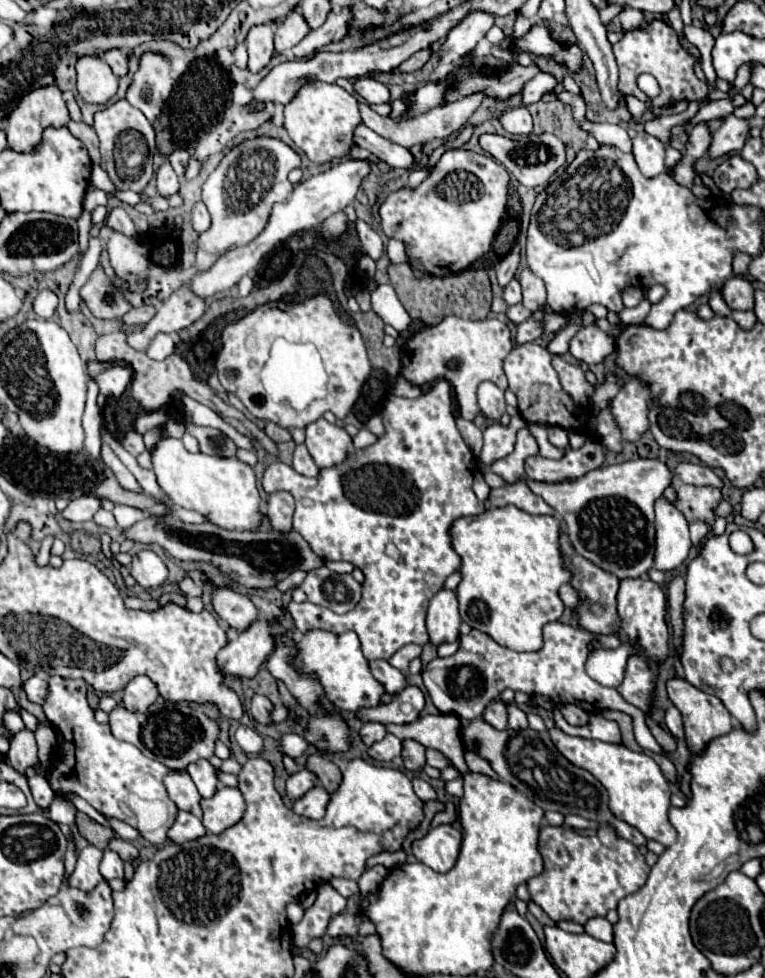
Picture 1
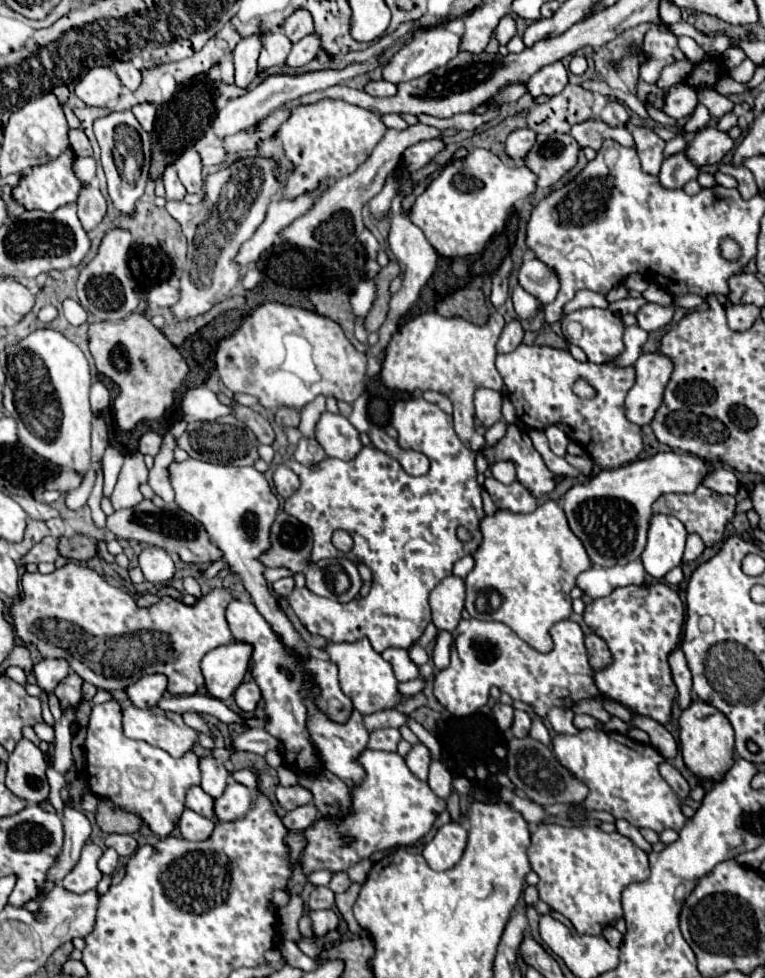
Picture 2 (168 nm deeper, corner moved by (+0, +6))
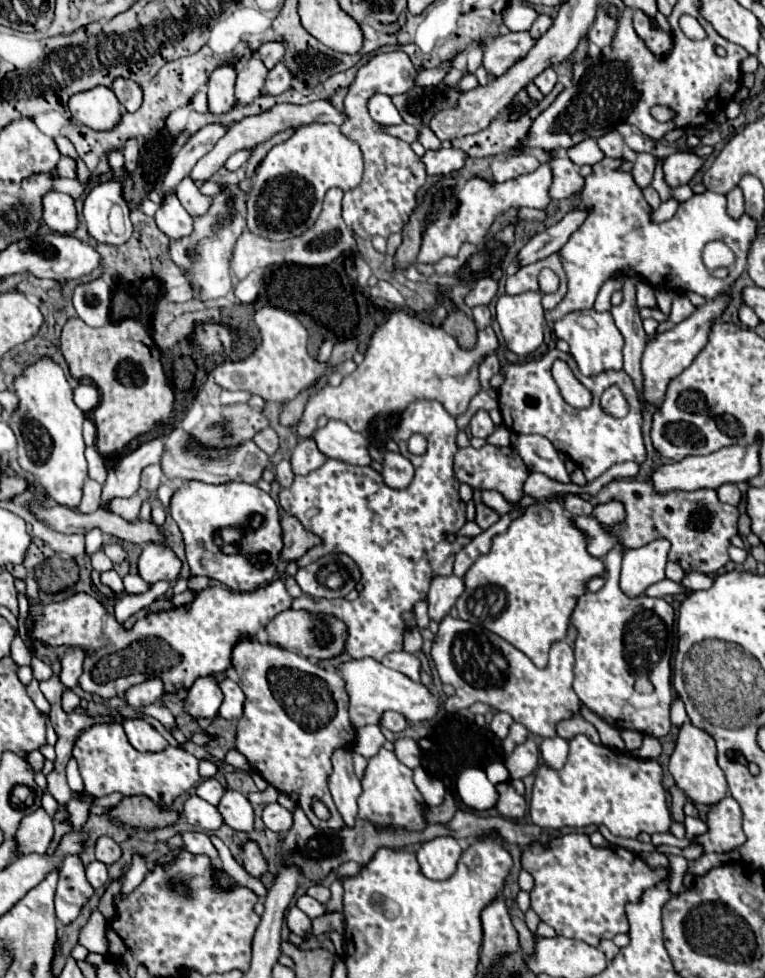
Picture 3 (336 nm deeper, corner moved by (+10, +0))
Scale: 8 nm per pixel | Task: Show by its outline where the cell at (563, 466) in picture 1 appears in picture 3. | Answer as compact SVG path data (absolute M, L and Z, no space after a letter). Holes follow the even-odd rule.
M484 445L480 449L474 447L464 447L458 449L454 455L454 479L458 483L466 483L472 489L492 489L498 491L508 503L516 503L524 493L522 485L528 477L528 467L518 459L518 453L512 447L494 447L494 445Z

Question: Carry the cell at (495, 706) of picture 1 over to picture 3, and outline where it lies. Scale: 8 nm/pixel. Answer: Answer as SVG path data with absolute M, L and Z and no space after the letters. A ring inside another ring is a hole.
M496 713L492 723L490 723L490 729L492 733L498 737L498 739L504 739L508 735L508 729L512 725L512 717L506 715L506 713Z

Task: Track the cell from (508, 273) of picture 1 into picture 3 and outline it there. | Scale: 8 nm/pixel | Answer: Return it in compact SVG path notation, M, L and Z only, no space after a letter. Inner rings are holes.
M476 307L472 317L474 317L474 323L476 323L476 327L478 327L478 329L484 329L486 325L490 325L490 319L492 319L492 315L490 315L488 307Z

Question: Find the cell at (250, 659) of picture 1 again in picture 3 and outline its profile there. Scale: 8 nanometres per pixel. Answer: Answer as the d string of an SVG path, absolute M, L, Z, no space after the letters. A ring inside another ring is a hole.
M200 677L188 691L184 699L184 711L194 719L212 719L218 715L218 707L222 703L222 691L218 691L218 683L214 677Z

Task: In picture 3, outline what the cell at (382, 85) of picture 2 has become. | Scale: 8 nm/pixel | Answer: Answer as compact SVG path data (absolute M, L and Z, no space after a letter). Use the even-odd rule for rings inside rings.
M374 95L368 103L368 109L370 109L370 117L380 123L380 125L400 125L402 123L402 117L398 113L398 109L394 107L392 99L388 95Z

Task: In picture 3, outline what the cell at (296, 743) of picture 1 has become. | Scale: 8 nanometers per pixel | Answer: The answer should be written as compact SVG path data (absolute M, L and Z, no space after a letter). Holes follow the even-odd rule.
M204 779L196 787L196 795L202 797L204 801L212 803L212 805L218 805L220 799L222 799L222 795L224 795L224 787L218 781L214 781L214 779Z

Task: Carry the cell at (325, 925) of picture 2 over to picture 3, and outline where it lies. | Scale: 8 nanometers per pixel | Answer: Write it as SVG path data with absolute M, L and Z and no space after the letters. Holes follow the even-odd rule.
M294 905L294 907L290 907L288 909L288 915L286 915L286 925L288 925L288 929L292 931L292 933L296 933L296 935L300 935L300 937L304 937L308 931L310 931L310 919Z

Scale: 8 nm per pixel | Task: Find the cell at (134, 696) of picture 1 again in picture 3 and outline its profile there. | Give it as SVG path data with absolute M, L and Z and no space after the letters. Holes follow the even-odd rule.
M154 677L154 679L146 679L144 683L138 683L138 685L130 687L126 691L126 701L128 701L128 705L140 709L144 705L156 703L162 695L164 695L164 685L158 677Z

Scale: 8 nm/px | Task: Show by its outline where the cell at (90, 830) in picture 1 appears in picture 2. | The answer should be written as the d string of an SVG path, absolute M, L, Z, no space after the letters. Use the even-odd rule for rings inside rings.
M98 799L98 809L96 809L96 823L102 829L102 833L134 833L142 825L140 819L132 813L124 813L122 809L116 809L112 801L108 799Z

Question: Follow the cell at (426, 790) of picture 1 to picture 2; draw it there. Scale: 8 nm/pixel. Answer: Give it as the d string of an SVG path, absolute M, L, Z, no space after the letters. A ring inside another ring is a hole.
M420 743L420 745L414 745L412 751L406 755L406 765L408 769L420 779L420 781L426 781L428 779L428 767L430 767L430 751Z

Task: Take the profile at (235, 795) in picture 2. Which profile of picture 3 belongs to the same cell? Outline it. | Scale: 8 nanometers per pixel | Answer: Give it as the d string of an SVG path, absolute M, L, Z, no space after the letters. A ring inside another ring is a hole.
M228 789L224 793L218 809L224 817L224 823L230 825L232 829L246 831L246 833L250 833L254 829L254 811L252 811L252 805L244 793Z

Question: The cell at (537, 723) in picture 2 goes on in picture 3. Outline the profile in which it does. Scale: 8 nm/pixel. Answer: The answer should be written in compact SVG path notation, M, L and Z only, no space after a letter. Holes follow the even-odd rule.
M532 739L522 743L522 747L516 747L506 757L506 769L510 771L510 777L526 777L534 773L538 767L538 747Z

